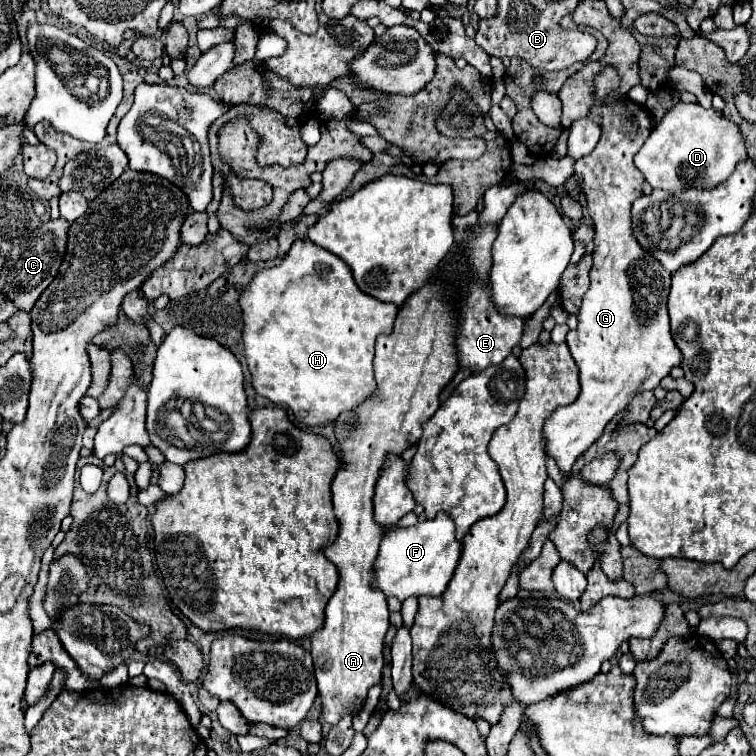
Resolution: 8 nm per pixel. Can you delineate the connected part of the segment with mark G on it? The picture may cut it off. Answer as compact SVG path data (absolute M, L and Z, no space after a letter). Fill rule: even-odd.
M606 64L604 70L600 70L598 76L592 80L592 86L594 86L596 104L590 108L590 114L598 116L602 120L602 136L600 136L600 142L596 144L596 148L592 150L592 154L588 154L586 158L582 158L574 164L574 176L578 176L582 180L582 184L578 184L574 180L574 176L570 176L564 184L568 194L574 196L574 192L576 192L586 198L588 214L590 214L590 218L594 222L594 230L596 230L594 252L592 252L594 264L590 268L590 288L584 294L584 300L582 300L582 306L578 312L578 328L568 334L568 348L580 368L582 390L580 390L580 396L574 404L556 408L554 414L544 424L544 438L546 438L546 446L548 446L546 452L548 452L548 456L552 456L558 462L560 472L570 472L576 458L592 442L598 440L604 426L616 414L624 412L636 394L640 394L644 390L654 390L660 384L660 380L664 376L668 376L670 370L674 366L678 366L682 360L682 354L678 352L678 348L670 336L668 312L666 312L666 300L668 300L668 292L670 292L670 272L666 272L666 268L662 268L662 264L658 260L646 260L646 258L650 258L650 254L634 238L632 222L630 222L632 202L642 196L642 184L644 184L642 172L634 166L634 156L642 148L646 138L650 136L654 122L652 122L650 112L630 98L618 98L610 104L606 102L608 94L620 88L620 74L618 74L616 66Z

